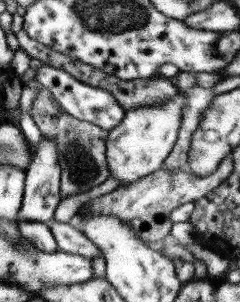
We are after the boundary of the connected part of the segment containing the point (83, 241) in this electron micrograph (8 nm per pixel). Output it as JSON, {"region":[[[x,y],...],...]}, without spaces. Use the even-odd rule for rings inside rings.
{"region":[[[53,220],[49,227],[59,250],[71,255],[81,255],[91,262],[96,257],[103,256],[103,252],[75,224]]]}

